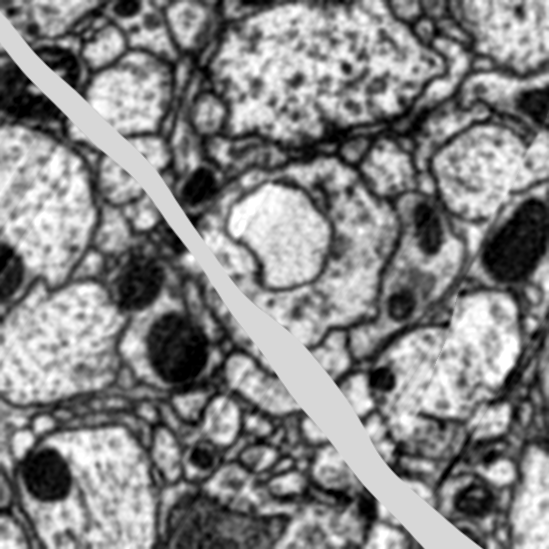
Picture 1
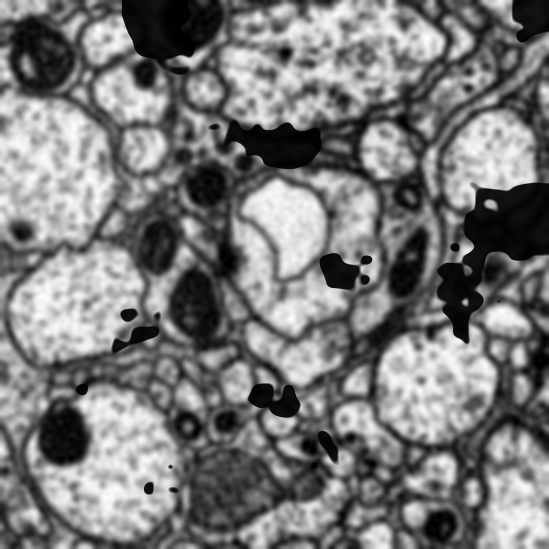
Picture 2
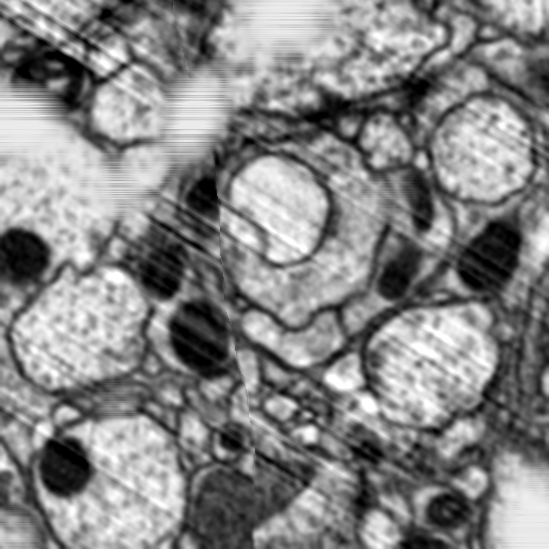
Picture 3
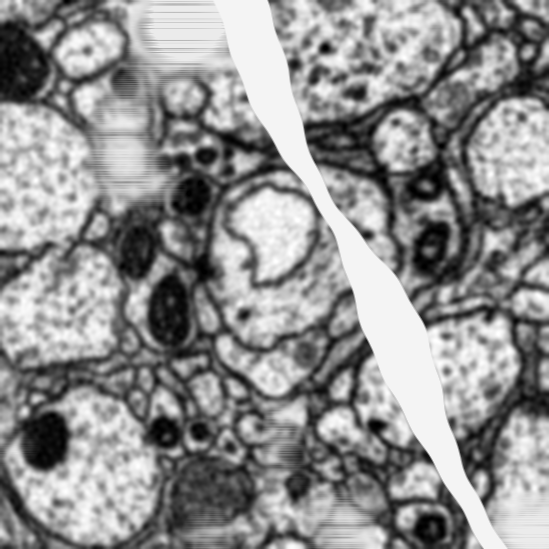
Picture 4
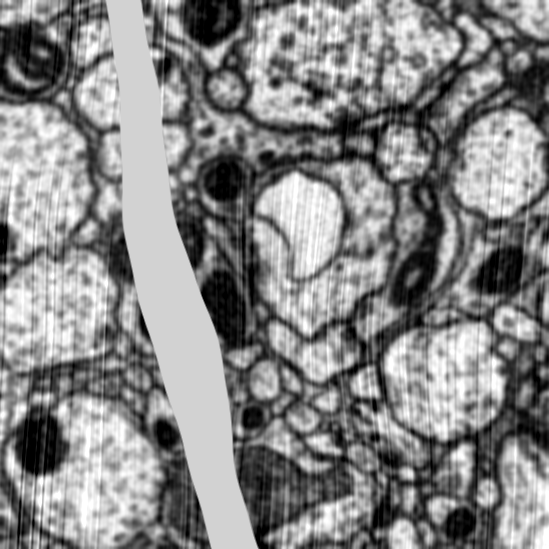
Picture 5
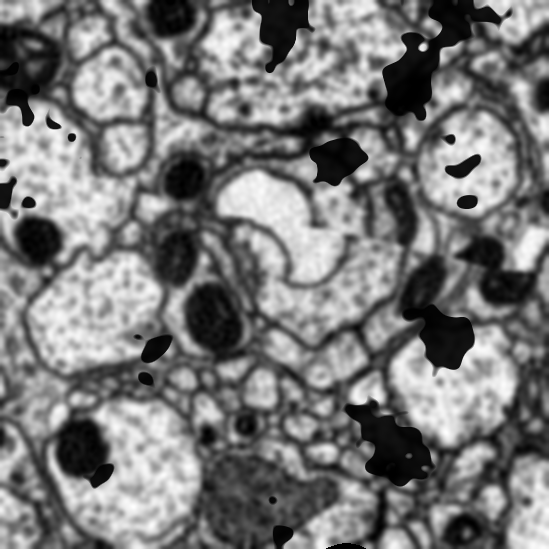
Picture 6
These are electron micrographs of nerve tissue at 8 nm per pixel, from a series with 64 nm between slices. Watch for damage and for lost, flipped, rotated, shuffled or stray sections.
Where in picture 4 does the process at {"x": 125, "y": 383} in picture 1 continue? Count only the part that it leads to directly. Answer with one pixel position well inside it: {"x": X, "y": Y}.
{"x": 130, "y": 344}

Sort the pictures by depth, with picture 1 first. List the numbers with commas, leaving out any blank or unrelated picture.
1, 3, 6, 5, 2, 4

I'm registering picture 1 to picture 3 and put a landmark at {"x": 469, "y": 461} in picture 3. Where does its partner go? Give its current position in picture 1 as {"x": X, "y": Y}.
{"x": 494, "y": 450}

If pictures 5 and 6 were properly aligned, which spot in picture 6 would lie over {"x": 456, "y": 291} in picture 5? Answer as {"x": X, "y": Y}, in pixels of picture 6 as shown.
{"x": 467, "y": 295}

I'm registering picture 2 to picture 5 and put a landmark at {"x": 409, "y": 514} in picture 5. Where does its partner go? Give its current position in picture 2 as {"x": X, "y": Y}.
{"x": 385, "y": 518}

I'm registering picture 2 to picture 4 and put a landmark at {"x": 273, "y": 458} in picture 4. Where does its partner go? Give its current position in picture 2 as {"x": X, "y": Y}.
{"x": 289, "y": 451}

